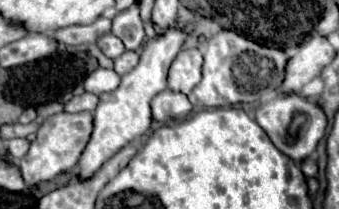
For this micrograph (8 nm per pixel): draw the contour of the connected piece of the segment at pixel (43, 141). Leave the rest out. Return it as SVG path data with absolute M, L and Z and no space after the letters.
M61 112L61 114L49 116L41 124L37 138L31 142L31 148L25 154L25 158L19 160L19 170L23 174L23 180L29 186L35 186L39 182L53 180L55 176L73 170L79 164L79 158L91 138L91 130L93 130L93 114L91 112L79 112L79 114Z

